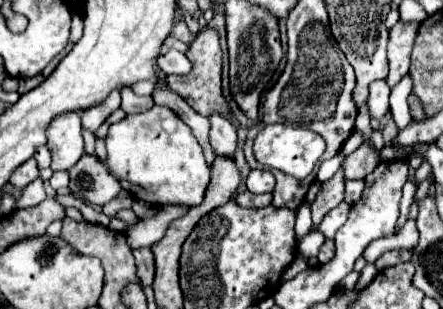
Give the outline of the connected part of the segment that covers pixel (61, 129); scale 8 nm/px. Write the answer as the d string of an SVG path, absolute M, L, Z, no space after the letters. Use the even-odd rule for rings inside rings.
M68 112L66 116L58 116L54 124L50 124L48 136L48 150L52 154L50 168L70 170L84 154L84 140L82 140L82 126L80 116Z

